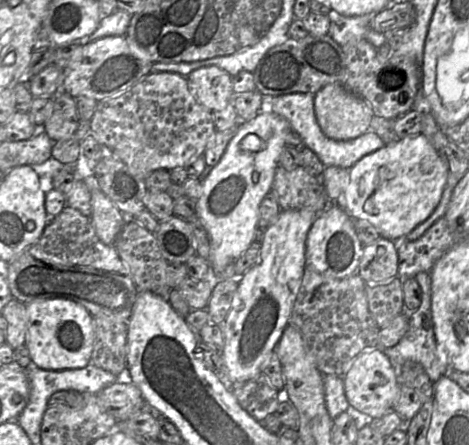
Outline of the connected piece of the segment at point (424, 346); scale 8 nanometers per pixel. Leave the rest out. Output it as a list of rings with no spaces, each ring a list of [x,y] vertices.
[[[419,272],[414,277],[421,287],[422,300],[419,308],[408,313],[408,330],[402,339],[393,347],[382,349],[390,358],[396,369],[396,374],[399,381],[399,371],[402,364],[407,360],[418,362],[424,368],[430,380],[435,383],[437,380],[447,373],[447,356],[445,352],[437,345],[434,325],[431,313],[431,277],[430,273]]]

